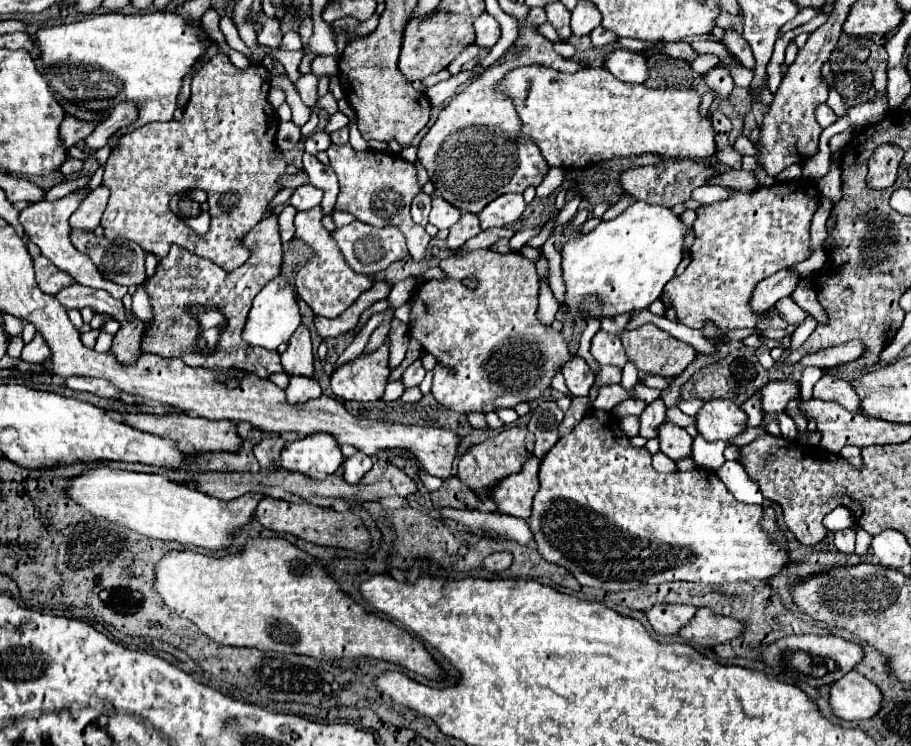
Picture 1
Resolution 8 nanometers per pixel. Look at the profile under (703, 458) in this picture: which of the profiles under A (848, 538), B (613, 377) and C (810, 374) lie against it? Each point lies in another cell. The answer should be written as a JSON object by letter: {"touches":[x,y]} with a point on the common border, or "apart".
{"A":"apart","B":"apart","C":"apart"}

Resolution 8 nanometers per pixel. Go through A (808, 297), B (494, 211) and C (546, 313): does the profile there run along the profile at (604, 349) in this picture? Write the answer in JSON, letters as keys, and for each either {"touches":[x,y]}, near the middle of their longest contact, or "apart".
{"A":"apart","B":"apart","C":"apart"}

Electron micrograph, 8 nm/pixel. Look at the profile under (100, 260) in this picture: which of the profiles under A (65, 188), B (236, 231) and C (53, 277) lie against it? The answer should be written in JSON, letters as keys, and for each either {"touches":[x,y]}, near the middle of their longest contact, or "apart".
{"A":"apart","B":{"touches":[128,240]},"C":"apart"}

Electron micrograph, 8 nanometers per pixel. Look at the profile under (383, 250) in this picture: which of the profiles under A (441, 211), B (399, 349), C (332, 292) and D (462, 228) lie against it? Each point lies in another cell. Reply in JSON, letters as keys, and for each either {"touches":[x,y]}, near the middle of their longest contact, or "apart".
{"A":"apart","B":"apart","C":{"touches":[345,258]},"D":"apart"}

